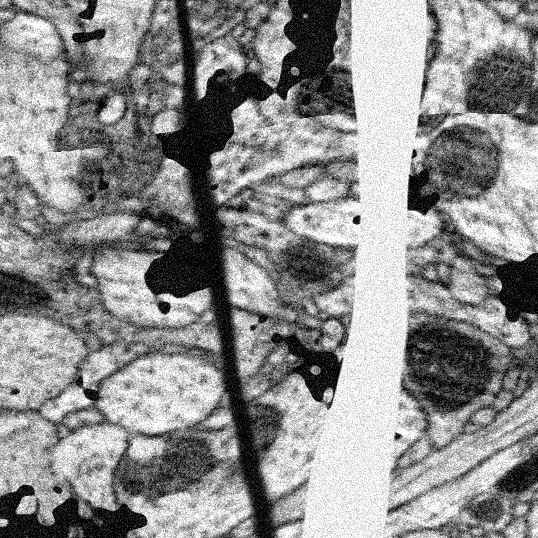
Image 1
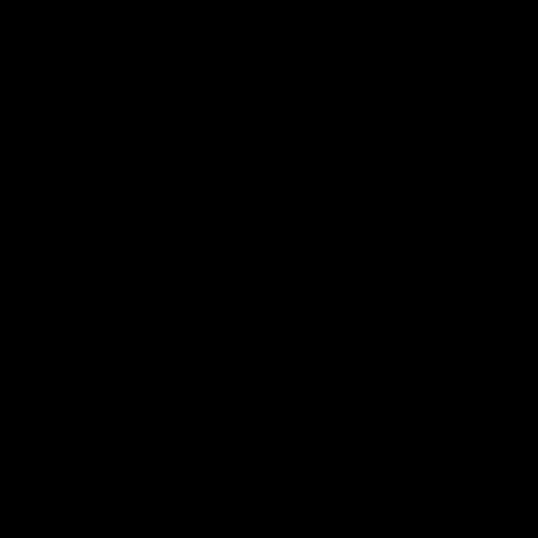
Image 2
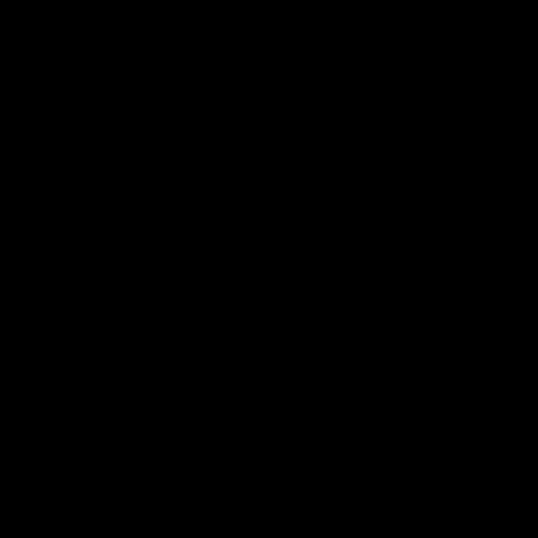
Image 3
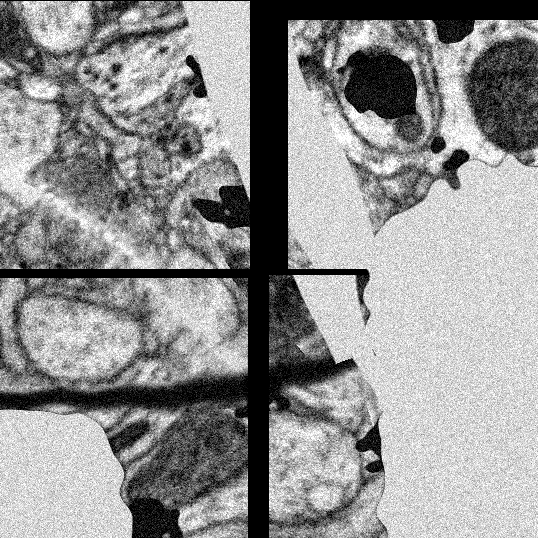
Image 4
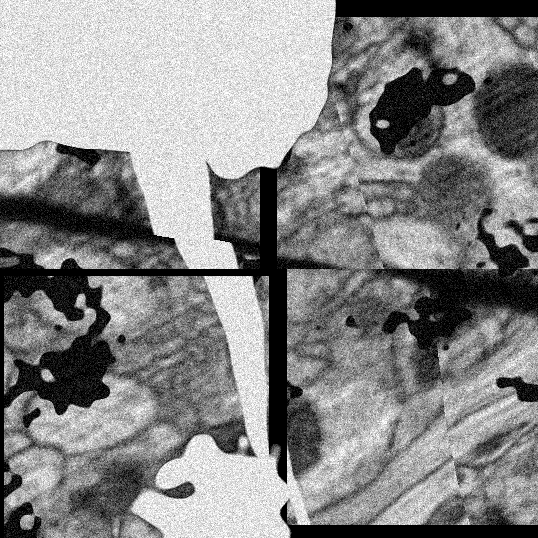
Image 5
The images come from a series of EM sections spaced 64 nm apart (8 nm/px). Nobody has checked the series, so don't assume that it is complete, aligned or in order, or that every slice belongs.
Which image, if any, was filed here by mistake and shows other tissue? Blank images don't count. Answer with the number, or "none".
none

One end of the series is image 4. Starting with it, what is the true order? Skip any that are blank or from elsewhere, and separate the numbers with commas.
4, 5, 1

